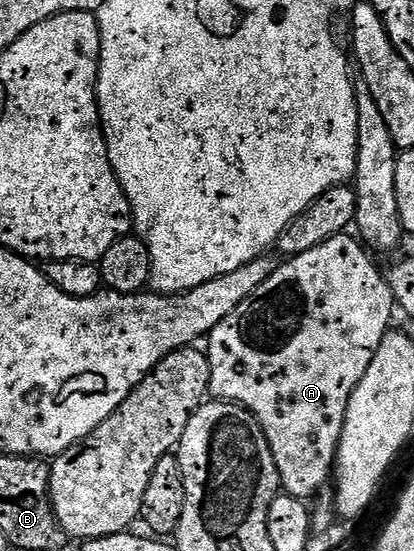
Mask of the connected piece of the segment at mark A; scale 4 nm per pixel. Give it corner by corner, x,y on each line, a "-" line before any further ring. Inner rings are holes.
346,233
315,245
315,249
307,249
307,253
299,253
286,258
285,263
282,262
277,266
275,273
271,273
271,277
267,277
267,281
263,281
261,288
251,298
243,301
239,305
239,309
235,309
235,313
223,317
223,321
219,321
219,325
215,325
215,329
210,331
207,336
207,344
209,343
207,354
211,369
210,392
218,400
238,403
252,413
254,420
263,429
263,433
267,437
267,445
275,457
275,465
279,469
281,478
281,491
287,495
294,495
297,499
312,500
312,495
324,485
326,480
330,480
331,472
334,470
334,459
337,455
337,443
340,441
344,425
344,414
347,413
348,398
351,397
352,391
359,385
360,379
367,372
367,367
371,365
372,358
375,357
383,337
391,329
392,323
389,322
393,319
393,311
395,312
393,291
390,289
389,280
383,271
373,264
372,257
374,258
352,234

